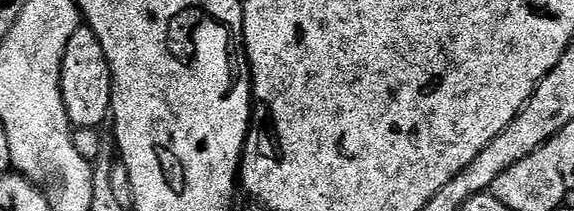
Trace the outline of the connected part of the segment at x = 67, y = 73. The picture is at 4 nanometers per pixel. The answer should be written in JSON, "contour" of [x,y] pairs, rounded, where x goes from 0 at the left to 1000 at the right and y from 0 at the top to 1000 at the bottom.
{"contour":[[[141,133],[127,152],[120,190],[120,227],[110,289],[110,374],[106,379],[113,531],[120,550],[125,602],[141,616],[162,616],[178,602],[178,578],[195,555],[193,308],[169,190],[169,171],[155,133]]]}

